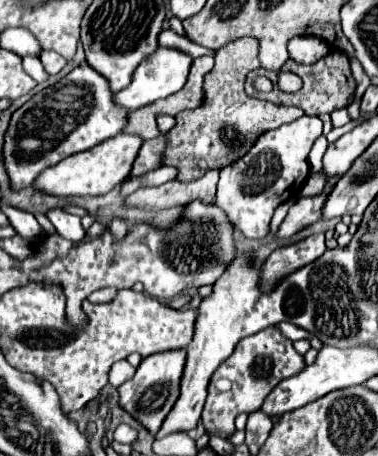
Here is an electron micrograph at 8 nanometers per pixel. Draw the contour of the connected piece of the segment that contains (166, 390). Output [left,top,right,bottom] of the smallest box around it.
[119,350,185,434]

